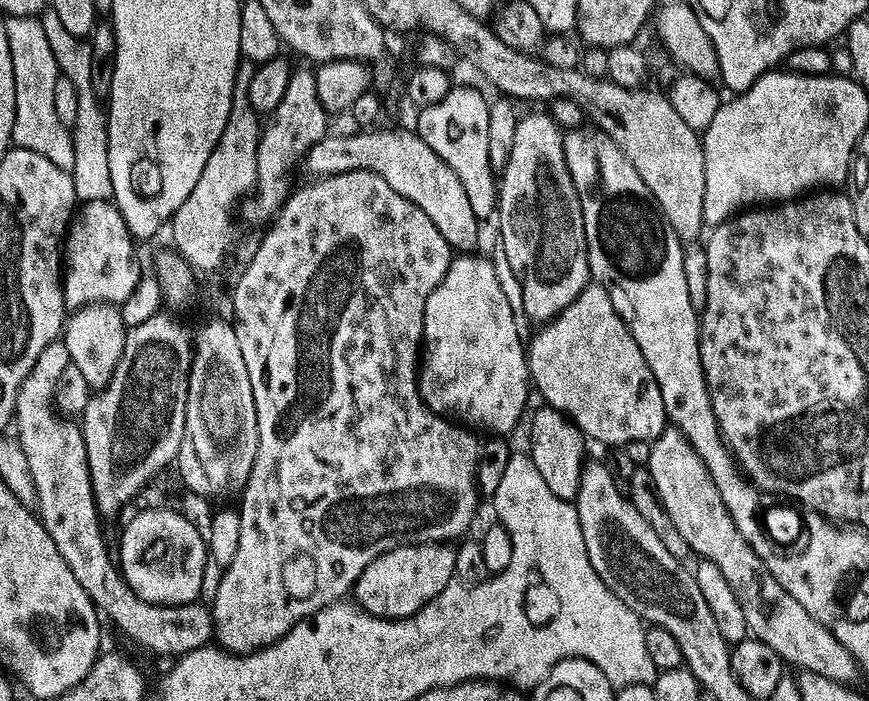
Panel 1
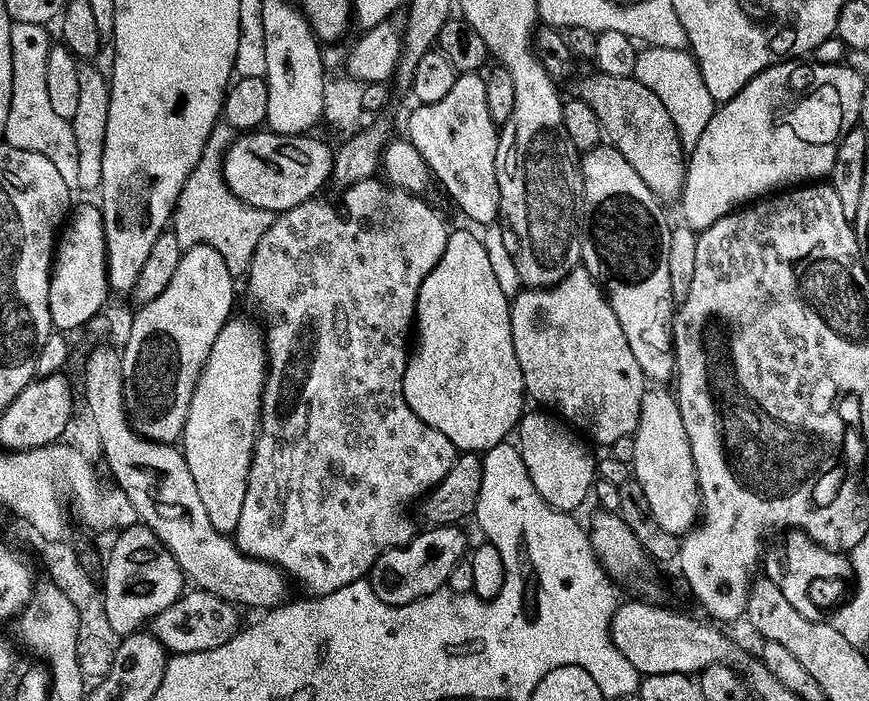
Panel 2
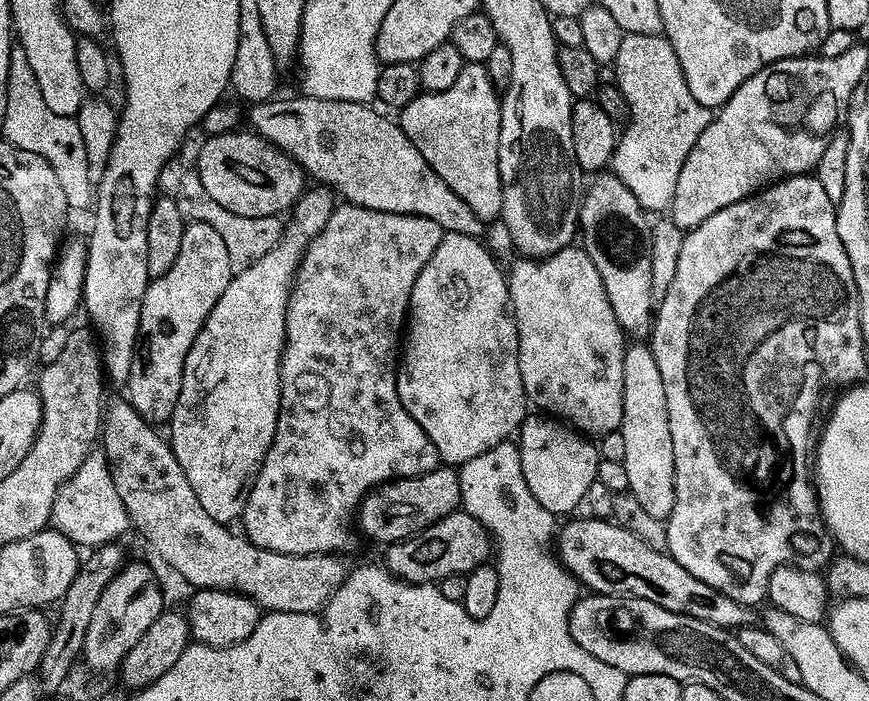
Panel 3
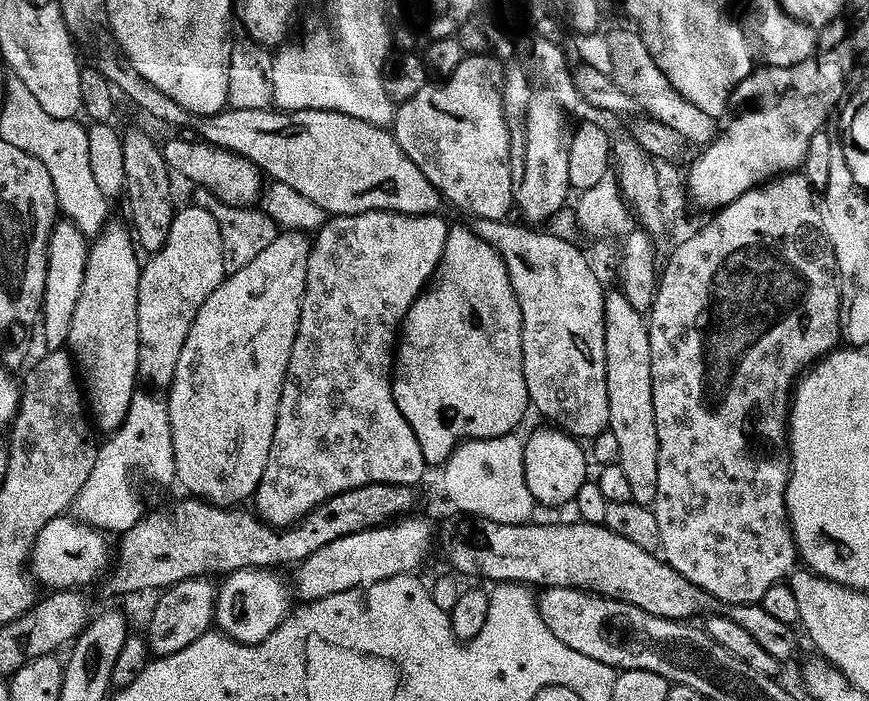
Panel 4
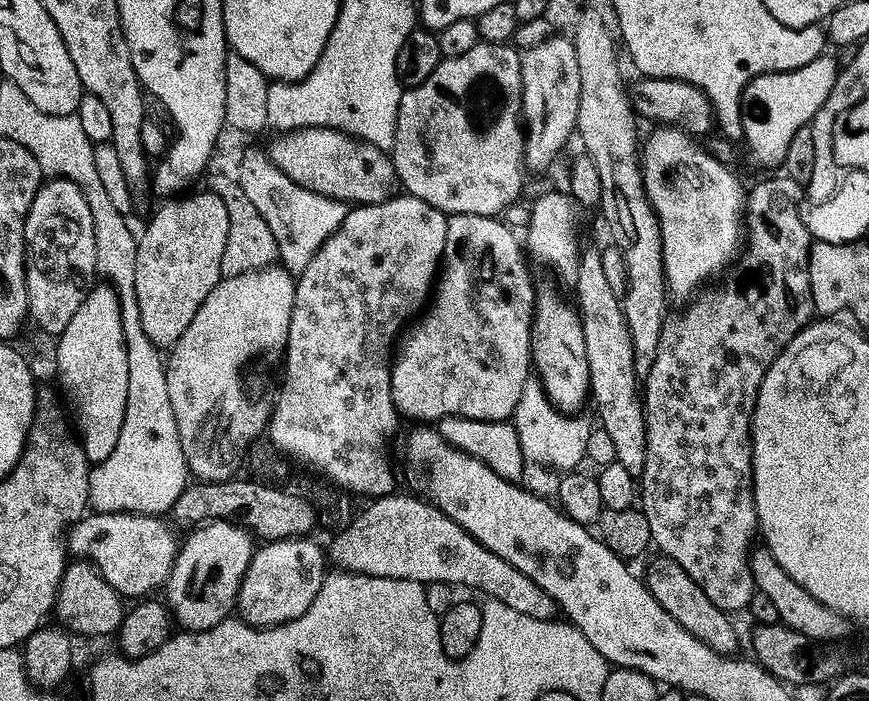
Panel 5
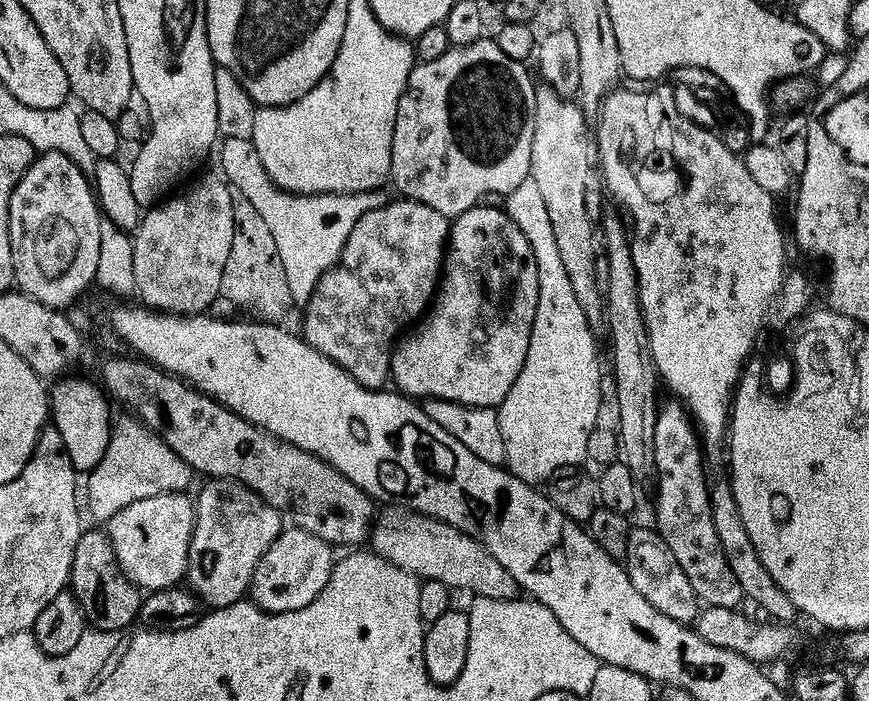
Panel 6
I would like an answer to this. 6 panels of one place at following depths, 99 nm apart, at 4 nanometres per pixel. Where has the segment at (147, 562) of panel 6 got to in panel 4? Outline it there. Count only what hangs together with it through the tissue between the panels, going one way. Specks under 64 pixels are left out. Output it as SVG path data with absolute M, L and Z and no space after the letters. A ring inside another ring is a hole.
M65 514L46 522L46 526L42 526L42 530L36 535L32 547L31 575L37 585L45 584L48 590L79 589L84 586L80 584L88 584L91 580L98 579L100 571L102 576L110 564L110 544L108 548L107 542L104 541L107 540L105 533L99 528L91 528L79 519L71 520L70 517L71 515Z

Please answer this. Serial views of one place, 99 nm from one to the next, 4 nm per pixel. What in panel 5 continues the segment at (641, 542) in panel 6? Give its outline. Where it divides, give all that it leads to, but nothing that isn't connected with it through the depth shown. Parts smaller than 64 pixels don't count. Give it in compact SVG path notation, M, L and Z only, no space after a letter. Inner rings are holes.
M663 554L657 557L657 560L648 568L646 583L650 594L654 594L658 606L662 606L662 610L666 610L666 614L670 614L674 622L678 622L687 632L694 634L694 638L710 646L710 650L714 650L725 658L735 657L736 647L739 646L740 640L736 637L735 626L732 625L733 617L718 606L714 606L714 602L706 598L702 586L698 586L698 582L694 582L694 578L690 578L686 570L678 566L678 562L674 562L669 556Z

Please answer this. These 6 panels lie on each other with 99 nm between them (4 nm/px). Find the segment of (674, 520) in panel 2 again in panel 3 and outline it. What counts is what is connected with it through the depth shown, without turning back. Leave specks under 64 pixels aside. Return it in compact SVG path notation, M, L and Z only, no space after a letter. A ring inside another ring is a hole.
M632 342L625 347L622 378L624 401L619 430L626 445L623 463L629 479L627 491L642 502L642 507L653 518L662 521L667 521L674 506L674 442L670 442L665 379L657 353L647 343Z

